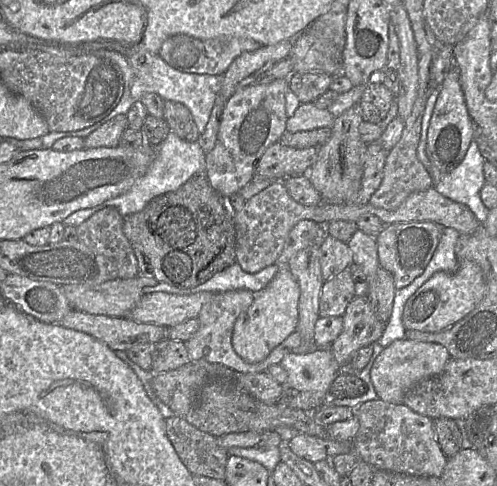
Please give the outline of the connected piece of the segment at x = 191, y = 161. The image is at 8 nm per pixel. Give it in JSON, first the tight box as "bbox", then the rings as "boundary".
{"bbox":[61,131,206,227],"boundary":[[[170,131],[164,141],[155,147],[155,156],[147,172],[138,178],[129,190],[98,206],[74,212],[61,223],[64,226],[77,227],[93,214],[106,207],[116,208],[124,218],[125,216],[143,210],[155,197],[177,190],[192,176],[201,172],[206,172],[206,162],[205,153],[202,150],[200,143],[185,141]]]}

